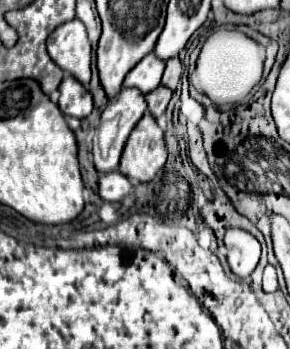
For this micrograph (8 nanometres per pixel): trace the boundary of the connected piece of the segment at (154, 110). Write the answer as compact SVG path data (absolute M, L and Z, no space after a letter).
M159 86L159 88L155 88L153 92L149 92L149 94L145 96L149 114L151 114L155 120L159 120L159 118L163 116L163 112L167 110L167 104L169 104L169 100L171 100L171 94L173 94L171 90L167 90L165 86Z

